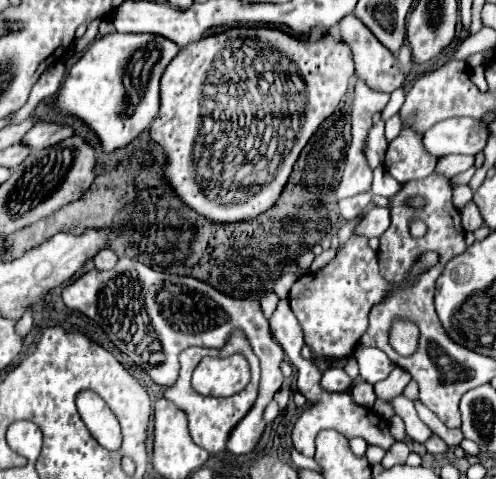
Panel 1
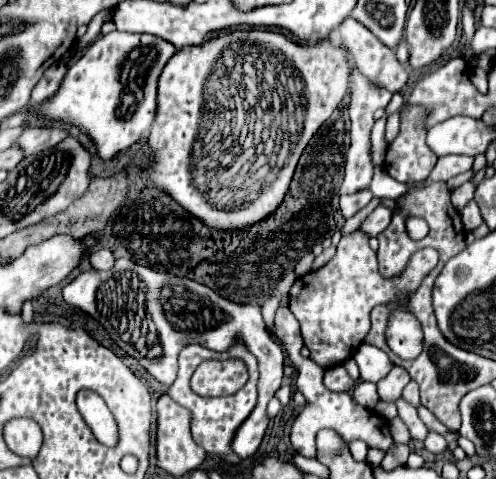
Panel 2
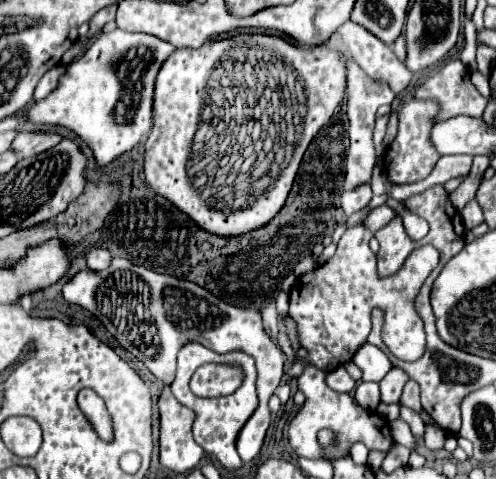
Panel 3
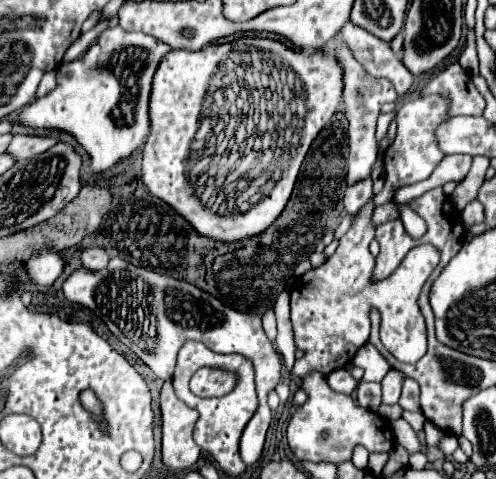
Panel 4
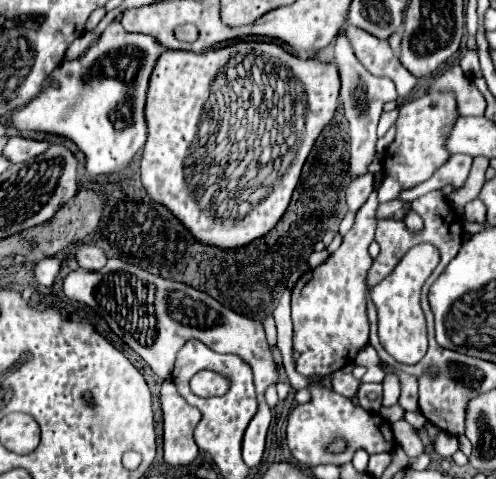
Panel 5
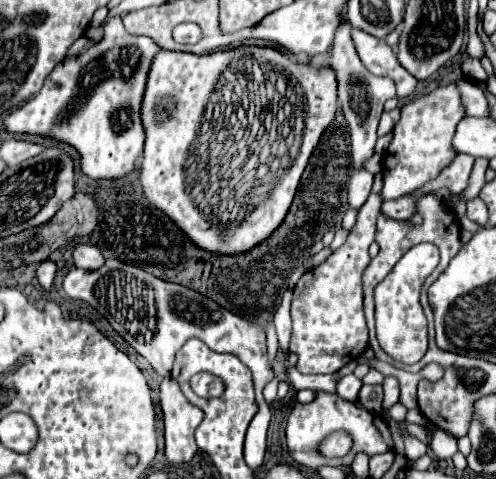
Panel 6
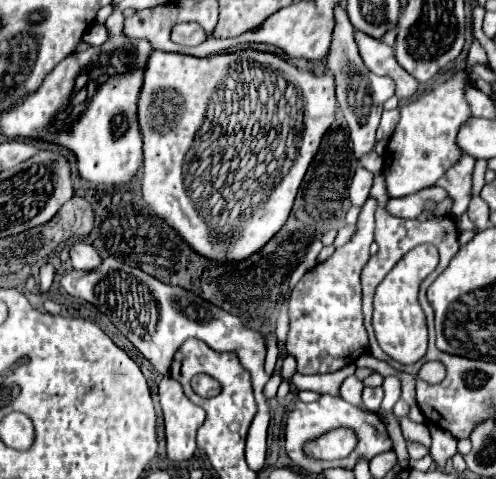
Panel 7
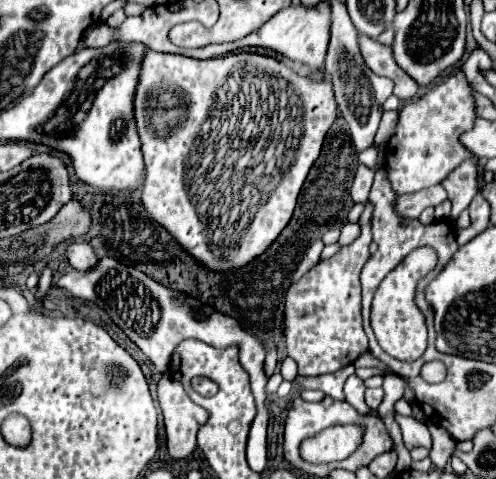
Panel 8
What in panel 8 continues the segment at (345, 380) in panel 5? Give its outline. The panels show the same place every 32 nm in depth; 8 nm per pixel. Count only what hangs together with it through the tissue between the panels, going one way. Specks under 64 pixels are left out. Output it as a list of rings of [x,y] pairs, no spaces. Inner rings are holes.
[[[356,374],[348,376],[348,380],[344,382],[344,396],[346,400],[362,414],[368,414],[370,408],[364,404],[365,385],[363,380],[360,380]]]

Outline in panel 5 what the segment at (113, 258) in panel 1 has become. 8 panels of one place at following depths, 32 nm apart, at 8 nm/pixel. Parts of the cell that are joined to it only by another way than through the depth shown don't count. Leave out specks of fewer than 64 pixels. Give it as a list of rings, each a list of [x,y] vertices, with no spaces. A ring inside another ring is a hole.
[[[80,246],[76,250],[76,258],[78,258],[80,268],[86,268],[86,270],[100,270],[108,262],[106,254],[96,246]]]

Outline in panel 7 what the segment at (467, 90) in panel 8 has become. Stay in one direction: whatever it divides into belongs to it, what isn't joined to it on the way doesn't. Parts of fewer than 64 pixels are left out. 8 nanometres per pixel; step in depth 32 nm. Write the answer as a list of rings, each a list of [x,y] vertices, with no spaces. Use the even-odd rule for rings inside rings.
[[[458,70],[450,80],[400,108],[402,116],[390,138],[384,164],[386,192],[390,198],[414,194],[432,186],[462,156],[454,138],[460,124],[470,118],[470,108],[464,100],[464,84],[468,84],[468,78],[462,70]]]

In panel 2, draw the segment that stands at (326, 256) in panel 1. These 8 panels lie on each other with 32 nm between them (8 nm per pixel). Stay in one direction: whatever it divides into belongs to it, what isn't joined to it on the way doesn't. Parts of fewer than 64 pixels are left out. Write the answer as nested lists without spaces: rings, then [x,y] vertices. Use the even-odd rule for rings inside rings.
[[[331,245],[329,248],[323,250],[323,252],[316,256],[312,265],[312,271],[315,271],[325,264],[327,264],[335,255],[336,247]]]

